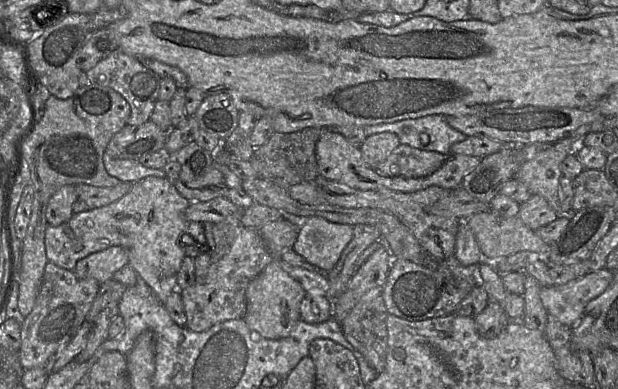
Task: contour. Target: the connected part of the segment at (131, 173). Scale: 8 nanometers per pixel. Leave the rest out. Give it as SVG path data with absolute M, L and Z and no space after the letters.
M107 152L103 155L103 164L107 173L121 182L134 183L148 176L167 177L162 169L145 167L136 160L115 158Z

